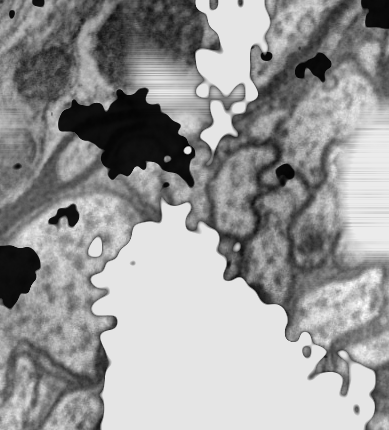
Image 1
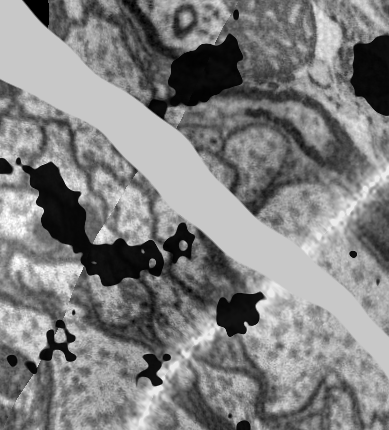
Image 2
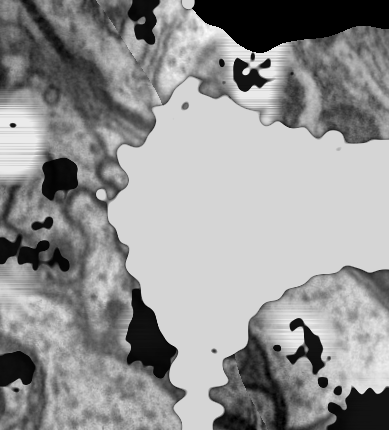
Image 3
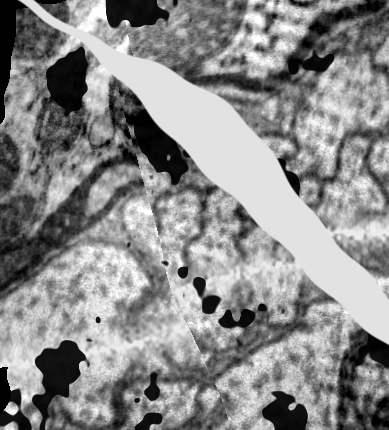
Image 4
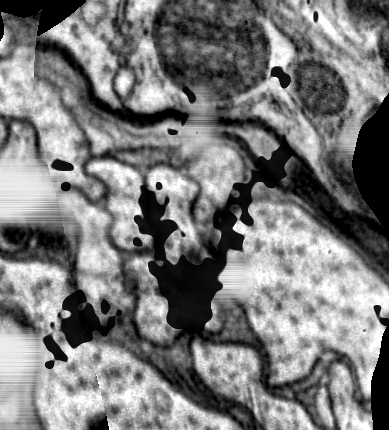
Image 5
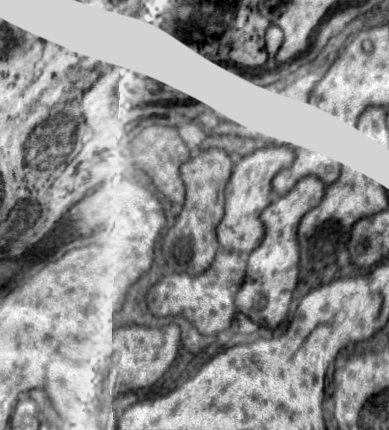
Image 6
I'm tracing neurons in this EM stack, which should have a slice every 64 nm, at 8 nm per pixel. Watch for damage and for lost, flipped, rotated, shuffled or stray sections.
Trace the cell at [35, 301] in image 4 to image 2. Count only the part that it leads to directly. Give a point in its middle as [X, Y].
[300, 318]

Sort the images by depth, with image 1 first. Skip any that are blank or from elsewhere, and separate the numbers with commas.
1, 3, 6, 5, 2, 4

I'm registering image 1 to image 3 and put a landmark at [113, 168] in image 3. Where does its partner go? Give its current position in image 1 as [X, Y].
[263, 151]

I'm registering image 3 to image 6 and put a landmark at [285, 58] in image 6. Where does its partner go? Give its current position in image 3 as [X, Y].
[132, 111]

